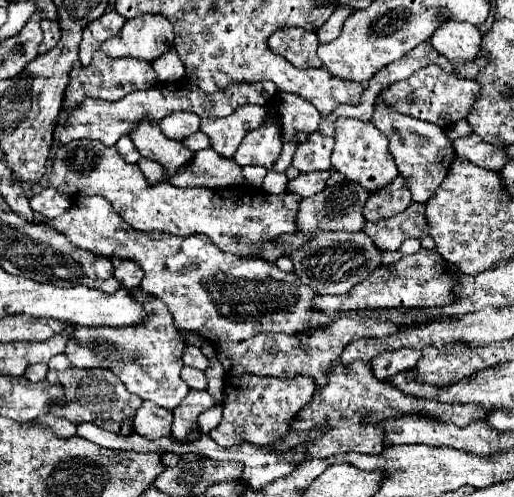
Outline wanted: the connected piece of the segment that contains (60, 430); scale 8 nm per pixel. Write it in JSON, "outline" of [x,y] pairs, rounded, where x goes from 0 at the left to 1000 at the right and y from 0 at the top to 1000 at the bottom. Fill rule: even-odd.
{"outline":[[[111,839],[111,845],[125,847],[123,851],[103,849],[105,853],[109,853],[109,861],[103,861],[103,865],[111,867],[107,871],[111,871],[113,877],[132,881],[148,871],[148,857],[142,855],[142,851],[138,851],[134,845],[126,843],[125,839]]]}

